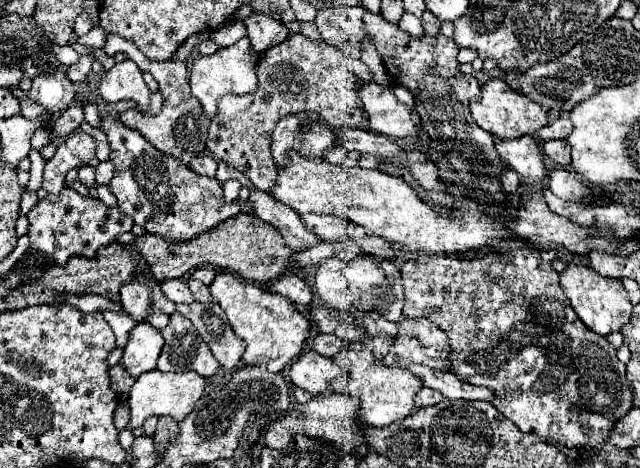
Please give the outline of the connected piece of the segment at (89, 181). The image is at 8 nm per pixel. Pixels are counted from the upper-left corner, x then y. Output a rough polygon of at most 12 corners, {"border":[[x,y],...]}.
{"border":[[79,168],[78,179],[88,188],[97,188],[95,168]]}

